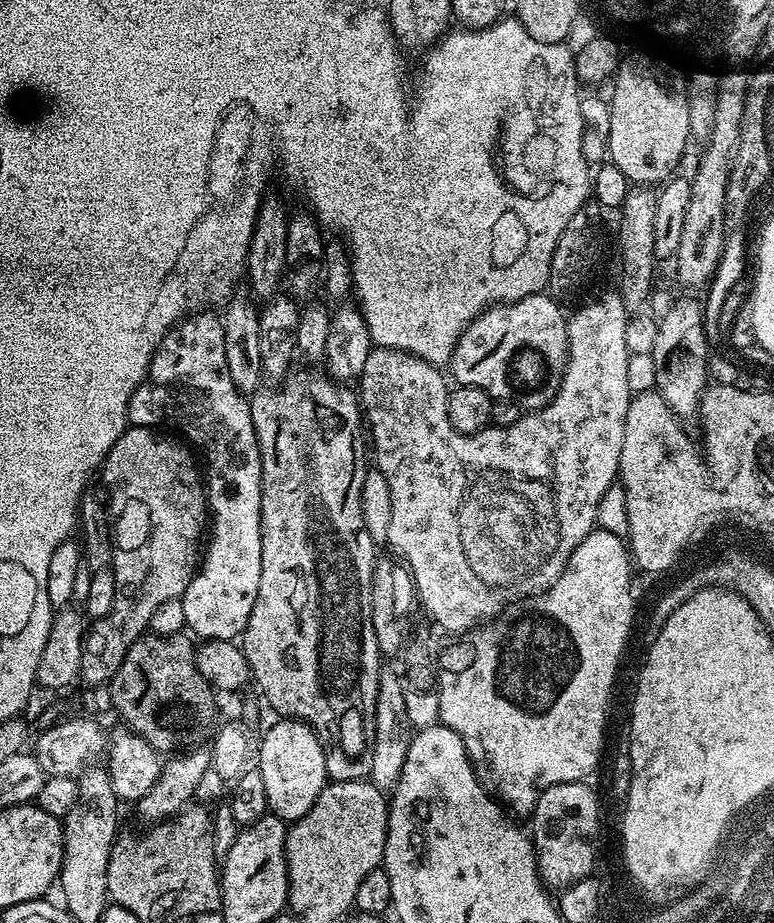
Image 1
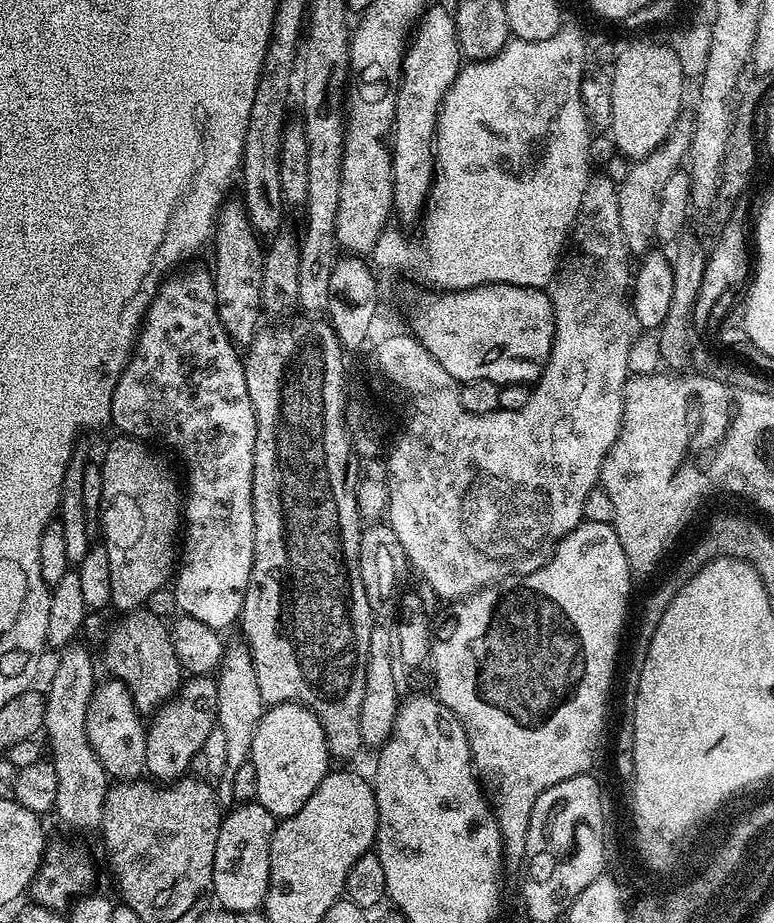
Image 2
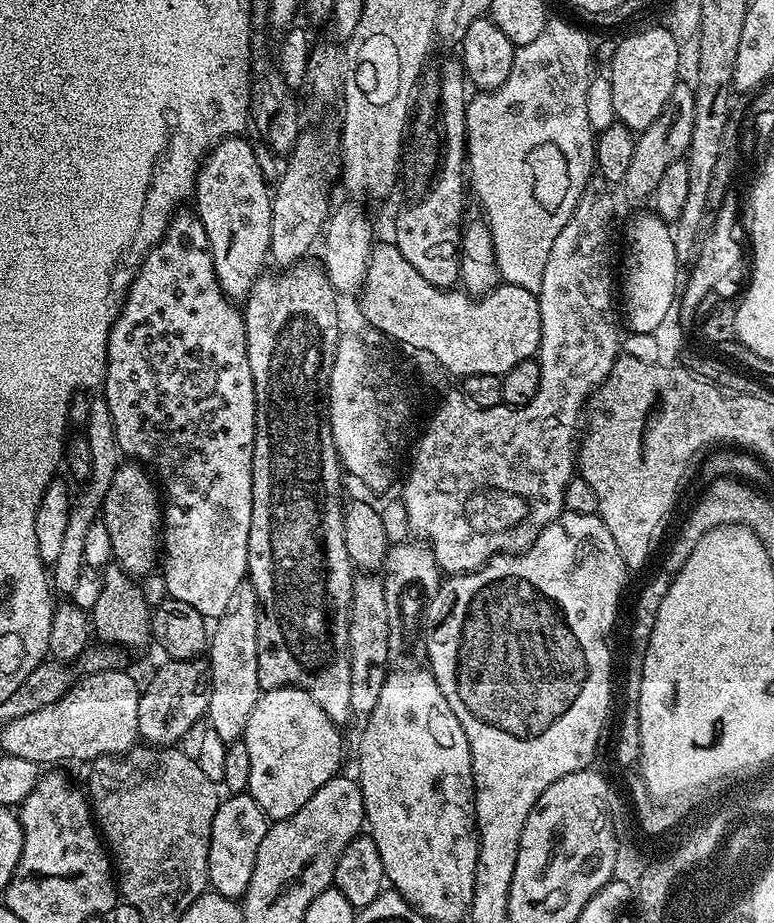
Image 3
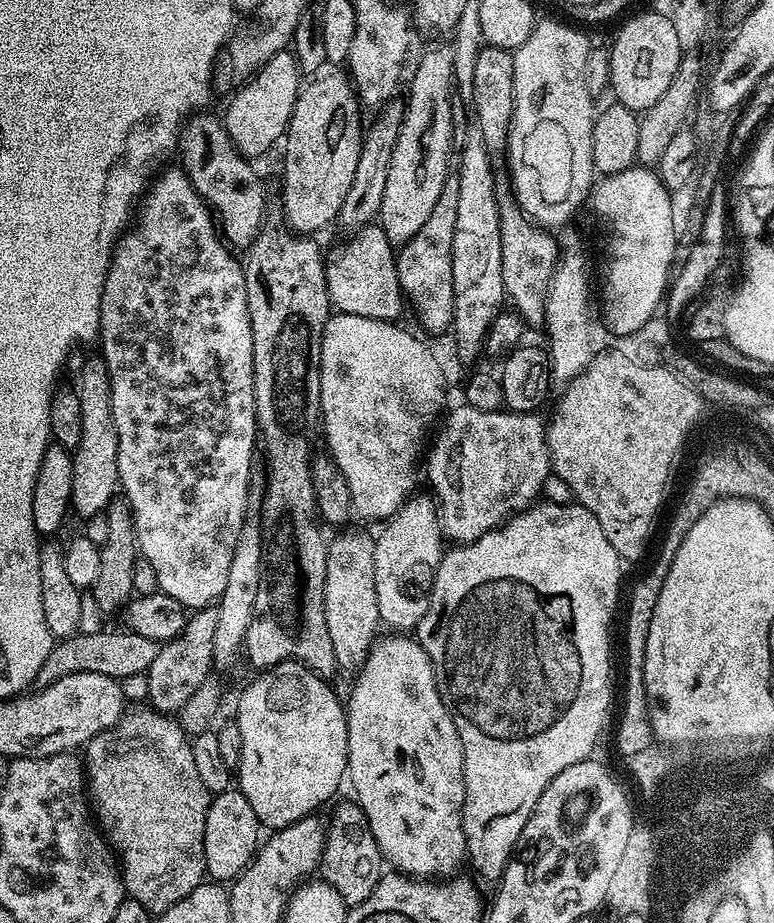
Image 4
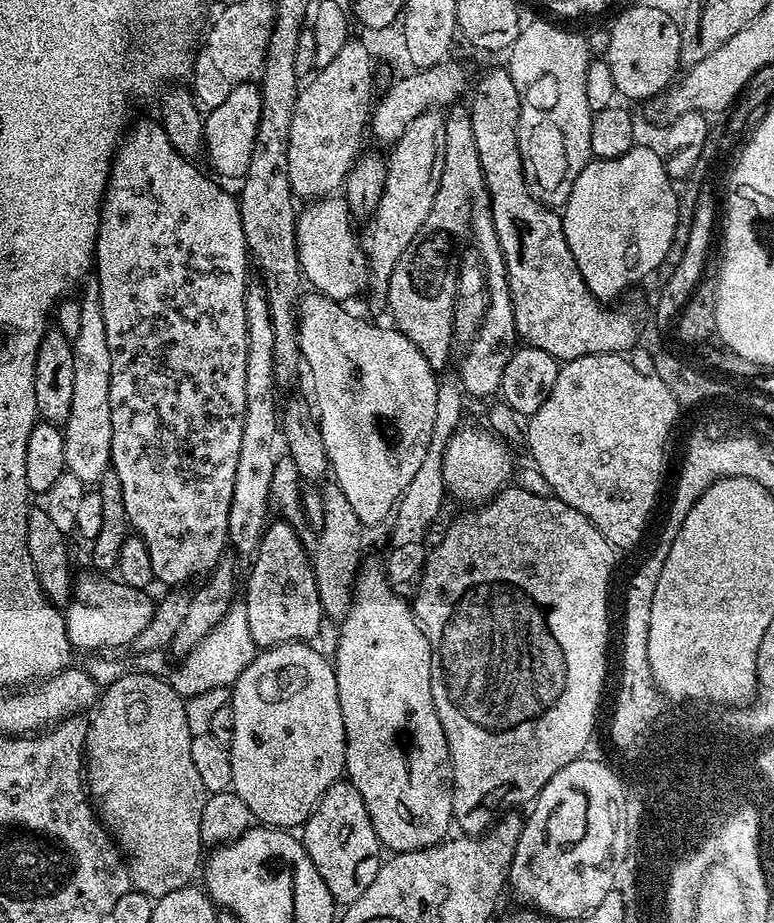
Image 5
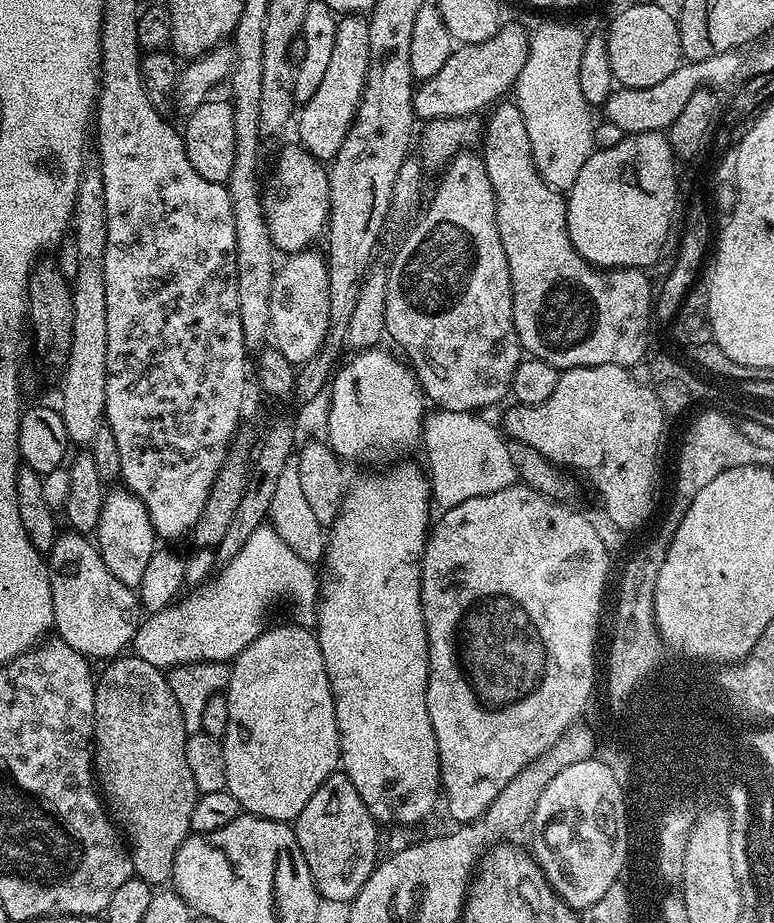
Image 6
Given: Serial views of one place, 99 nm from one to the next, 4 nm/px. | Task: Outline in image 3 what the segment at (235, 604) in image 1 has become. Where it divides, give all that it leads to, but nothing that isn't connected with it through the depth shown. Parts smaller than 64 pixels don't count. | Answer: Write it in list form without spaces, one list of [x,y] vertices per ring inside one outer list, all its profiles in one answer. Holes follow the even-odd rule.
[[[180,210],[168,221],[168,229],[164,232],[162,239],[157,242],[144,255],[144,261],[140,263],[140,268],[136,271],[136,276],[132,284],[128,287],[128,297],[120,307],[120,313],[116,315],[116,320],[112,323],[112,328],[108,331],[108,362],[104,369],[104,383],[102,385],[102,399],[110,406],[110,418],[114,418],[114,434],[120,447],[121,453],[129,461],[143,466],[154,477],[159,491],[162,493],[162,575],[166,582],[166,590],[171,599],[178,602],[186,602],[186,606],[194,606],[198,614],[206,618],[219,618],[227,610],[230,598],[233,597],[240,583],[246,580],[248,575],[248,543],[250,542],[250,514],[252,513],[252,455],[254,454],[254,438],[256,437],[256,395],[254,394],[254,378],[250,374],[250,362],[248,361],[248,347],[246,346],[246,326],[241,309],[237,307],[228,296],[223,293],[215,277],[214,262],[212,261],[211,250],[208,248],[207,236],[203,230],[202,222],[199,220],[195,211]]]

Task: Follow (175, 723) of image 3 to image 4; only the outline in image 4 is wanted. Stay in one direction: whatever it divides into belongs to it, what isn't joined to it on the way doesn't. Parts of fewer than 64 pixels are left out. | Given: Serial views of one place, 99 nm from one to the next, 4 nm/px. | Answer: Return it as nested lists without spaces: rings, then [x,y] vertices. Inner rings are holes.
[[[209,606],[193,611],[186,626],[172,640],[163,641],[150,662],[146,677],[148,680],[147,703],[158,712],[165,714],[179,713],[194,694],[204,684],[209,683],[208,671],[214,668],[214,630],[218,614],[215,607]]]

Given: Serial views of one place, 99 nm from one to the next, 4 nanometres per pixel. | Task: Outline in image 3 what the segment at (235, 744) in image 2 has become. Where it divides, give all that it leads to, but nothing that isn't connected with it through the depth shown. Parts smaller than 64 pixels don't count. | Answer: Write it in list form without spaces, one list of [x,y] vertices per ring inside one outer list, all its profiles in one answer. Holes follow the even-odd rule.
[[[245,580],[234,590],[227,610],[213,625],[206,653],[211,670],[210,702],[207,721],[211,731],[229,744],[243,735],[250,711],[257,704],[262,691],[258,682],[257,660],[257,595],[251,581]]]

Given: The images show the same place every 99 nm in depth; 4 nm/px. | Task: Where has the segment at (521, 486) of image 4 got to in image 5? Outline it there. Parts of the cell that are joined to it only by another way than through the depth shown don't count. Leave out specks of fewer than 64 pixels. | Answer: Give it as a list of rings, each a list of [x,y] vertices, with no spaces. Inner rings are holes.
[[[461,427],[450,438],[444,455],[444,486],[447,495],[468,504],[464,506],[479,506],[503,492],[514,476],[512,456],[508,450],[510,444],[487,427]]]

